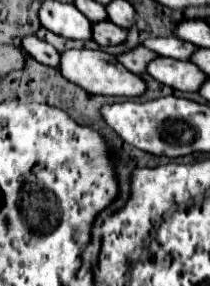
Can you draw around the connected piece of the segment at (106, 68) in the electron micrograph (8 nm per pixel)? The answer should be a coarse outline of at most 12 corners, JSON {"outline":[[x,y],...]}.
{"outline":[[92,49],[60,53],[60,73],[98,95],[138,97],[146,83]]}

